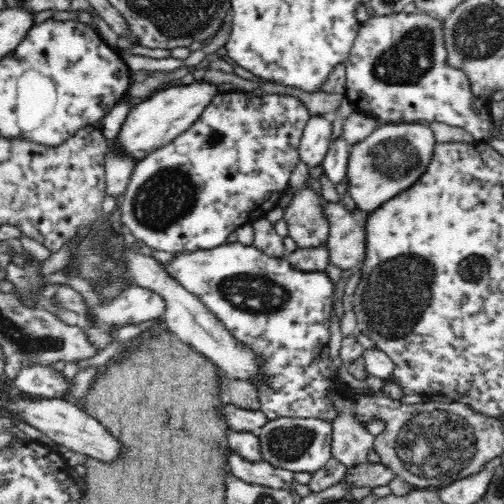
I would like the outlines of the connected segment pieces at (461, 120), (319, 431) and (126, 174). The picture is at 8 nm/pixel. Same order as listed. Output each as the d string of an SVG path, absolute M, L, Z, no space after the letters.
M427 14L370 16L357 30L345 65L345 94L355 113L362 113L381 123L444 123L458 126L472 135L476 142L488 143L499 136L490 122L490 101L484 101L471 93L469 82L461 70L445 64L443 45L443 22Z
M277 418L269 420L262 428L257 429L255 435L259 440L259 447L264 462L274 468L283 468L292 472L308 472L314 474L316 470L328 464L331 455L332 422L316 420L315 418Z
M110 142L105 161L105 196L116 199L127 190L129 181L131 180L132 169L137 163L131 159L122 157L122 155L118 155L118 153L114 153L112 142Z

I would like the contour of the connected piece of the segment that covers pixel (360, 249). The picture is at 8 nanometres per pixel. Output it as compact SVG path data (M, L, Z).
M324 198L319 204L329 226L329 236L325 243L330 253L329 264L342 271L356 269L366 254L363 228L368 214L357 210L355 215L350 215L341 203L326 201Z

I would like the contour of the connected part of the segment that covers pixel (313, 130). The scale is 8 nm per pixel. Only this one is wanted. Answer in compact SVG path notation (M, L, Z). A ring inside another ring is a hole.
M310 116L299 145L299 160L304 161L308 169L323 165L331 145L332 126L331 117Z

